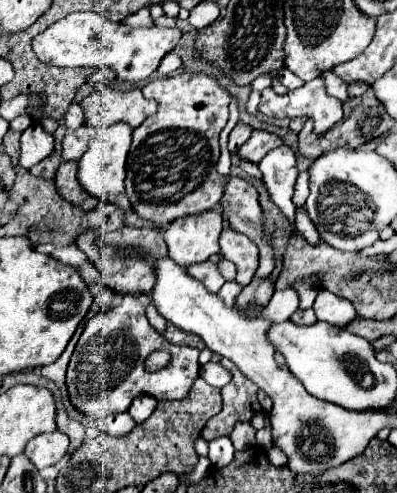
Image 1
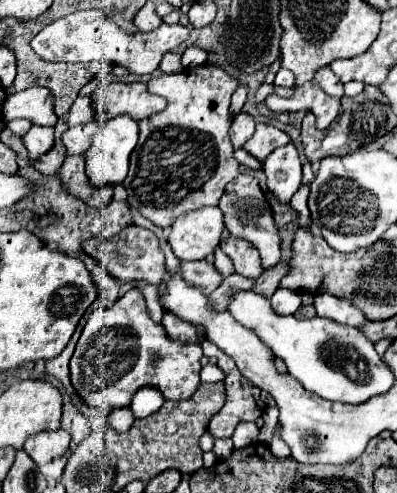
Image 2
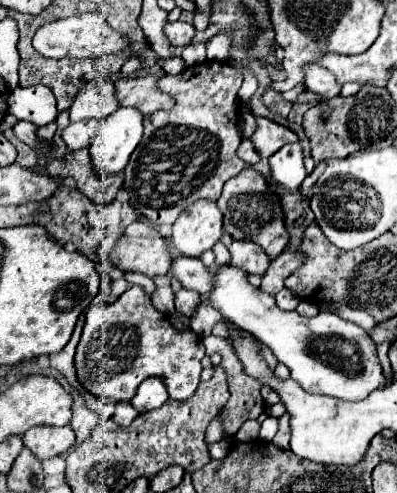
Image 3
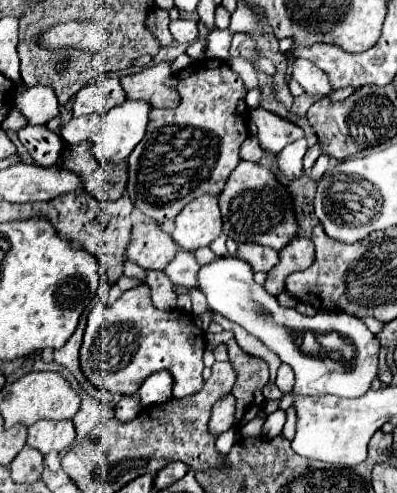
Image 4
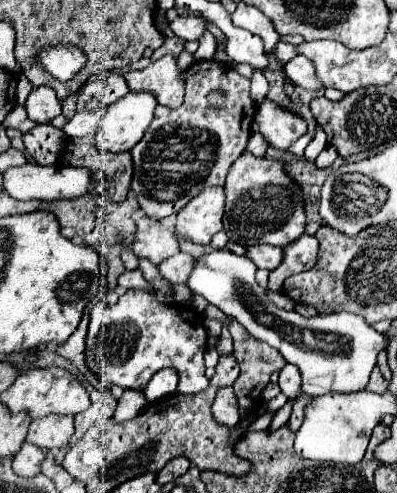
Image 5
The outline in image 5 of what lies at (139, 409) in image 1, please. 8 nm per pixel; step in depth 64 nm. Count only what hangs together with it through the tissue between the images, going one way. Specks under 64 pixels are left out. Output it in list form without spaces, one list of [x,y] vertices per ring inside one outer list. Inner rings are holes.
[[[164,368],[160,372],[156,372],[150,382],[144,386],[144,396],[148,402],[154,402],[154,400],[160,400],[164,396],[170,396],[176,392],[176,386],[178,386],[178,374],[176,370],[172,368]]]

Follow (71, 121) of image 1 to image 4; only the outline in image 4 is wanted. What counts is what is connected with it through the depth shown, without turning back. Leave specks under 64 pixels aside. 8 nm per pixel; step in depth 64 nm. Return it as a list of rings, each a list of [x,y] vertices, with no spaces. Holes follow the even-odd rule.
[[[116,76],[112,78],[102,78],[94,84],[84,86],[72,104],[72,116],[86,116],[86,114],[106,114],[110,112],[114,106],[122,104],[124,98],[124,90],[120,86],[120,80]]]

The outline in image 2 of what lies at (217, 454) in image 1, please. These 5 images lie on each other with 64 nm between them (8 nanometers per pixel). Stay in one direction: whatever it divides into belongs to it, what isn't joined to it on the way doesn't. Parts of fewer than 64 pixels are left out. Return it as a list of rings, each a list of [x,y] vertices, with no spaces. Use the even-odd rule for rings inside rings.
[[[216,438],[216,440],[214,440],[214,448],[212,448],[212,452],[216,454],[218,460],[226,460],[226,458],[230,458],[232,450],[234,450],[234,446],[232,446],[232,438]]]

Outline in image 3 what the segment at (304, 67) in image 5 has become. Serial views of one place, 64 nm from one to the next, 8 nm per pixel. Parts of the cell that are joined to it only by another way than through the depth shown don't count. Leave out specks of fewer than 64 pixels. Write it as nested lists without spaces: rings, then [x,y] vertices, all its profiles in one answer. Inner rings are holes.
[[[310,64],[308,68],[304,68],[304,86],[310,90],[310,92],[316,92],[324,98],[334,98],[340,94],[340,84],[336,82],[336,78],[322,66],[318,64]]]

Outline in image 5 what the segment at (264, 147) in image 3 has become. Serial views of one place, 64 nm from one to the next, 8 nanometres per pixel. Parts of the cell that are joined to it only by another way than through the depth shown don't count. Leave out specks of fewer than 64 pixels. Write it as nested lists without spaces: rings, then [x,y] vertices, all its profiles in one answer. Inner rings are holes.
[[[270,100],[258,104],[254,122],[258,122],[258,130],[268,146],[278,150],[286,150],[292,142],[306,134],[306,122],[300,116],[278,108]]]

